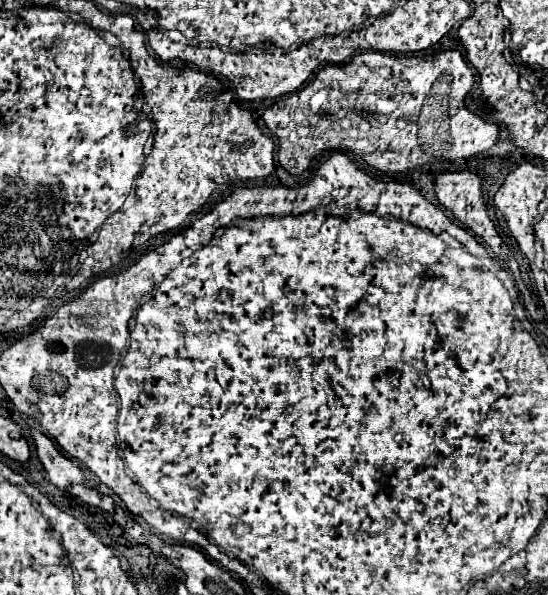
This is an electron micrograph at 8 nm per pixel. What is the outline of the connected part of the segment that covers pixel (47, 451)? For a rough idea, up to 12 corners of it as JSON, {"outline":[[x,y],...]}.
{"outline":[[32,430],[36,456],[52,484],[68,490],[84,472],[46,434]]}

